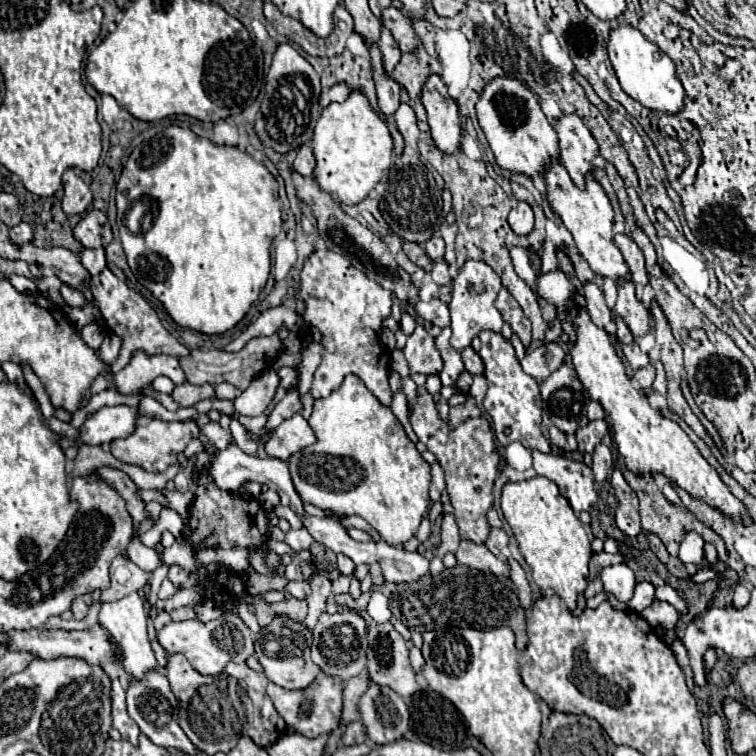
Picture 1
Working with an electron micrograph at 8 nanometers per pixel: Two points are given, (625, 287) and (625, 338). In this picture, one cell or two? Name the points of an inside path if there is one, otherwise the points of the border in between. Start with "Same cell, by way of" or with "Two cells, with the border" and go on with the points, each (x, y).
Two cells, with the border (614, 315), (620, 315), (624, 319), (624, 322), (626, 322), (626, 324), (628, 325), (630, 332), (632, 332), (633, 334), (633, 337), (635, 337)

